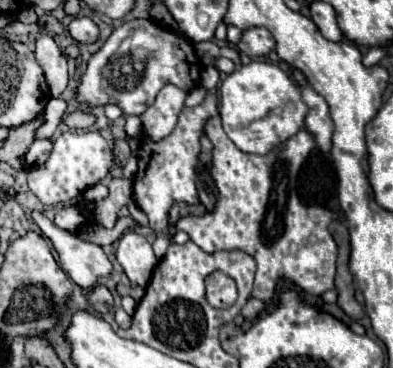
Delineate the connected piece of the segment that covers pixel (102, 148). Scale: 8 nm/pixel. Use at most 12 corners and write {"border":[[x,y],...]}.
{"border":[[68,130],[28,186],[46,206],[72,202],[110,172],[100,132]]}

